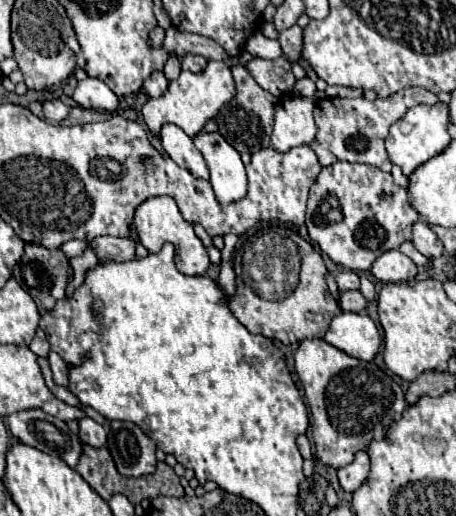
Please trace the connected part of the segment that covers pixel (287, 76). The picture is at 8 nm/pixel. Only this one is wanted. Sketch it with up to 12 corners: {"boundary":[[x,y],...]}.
{"boundary":[[251,58],[253,80],[275,98],[293,92],[291,62]]}

